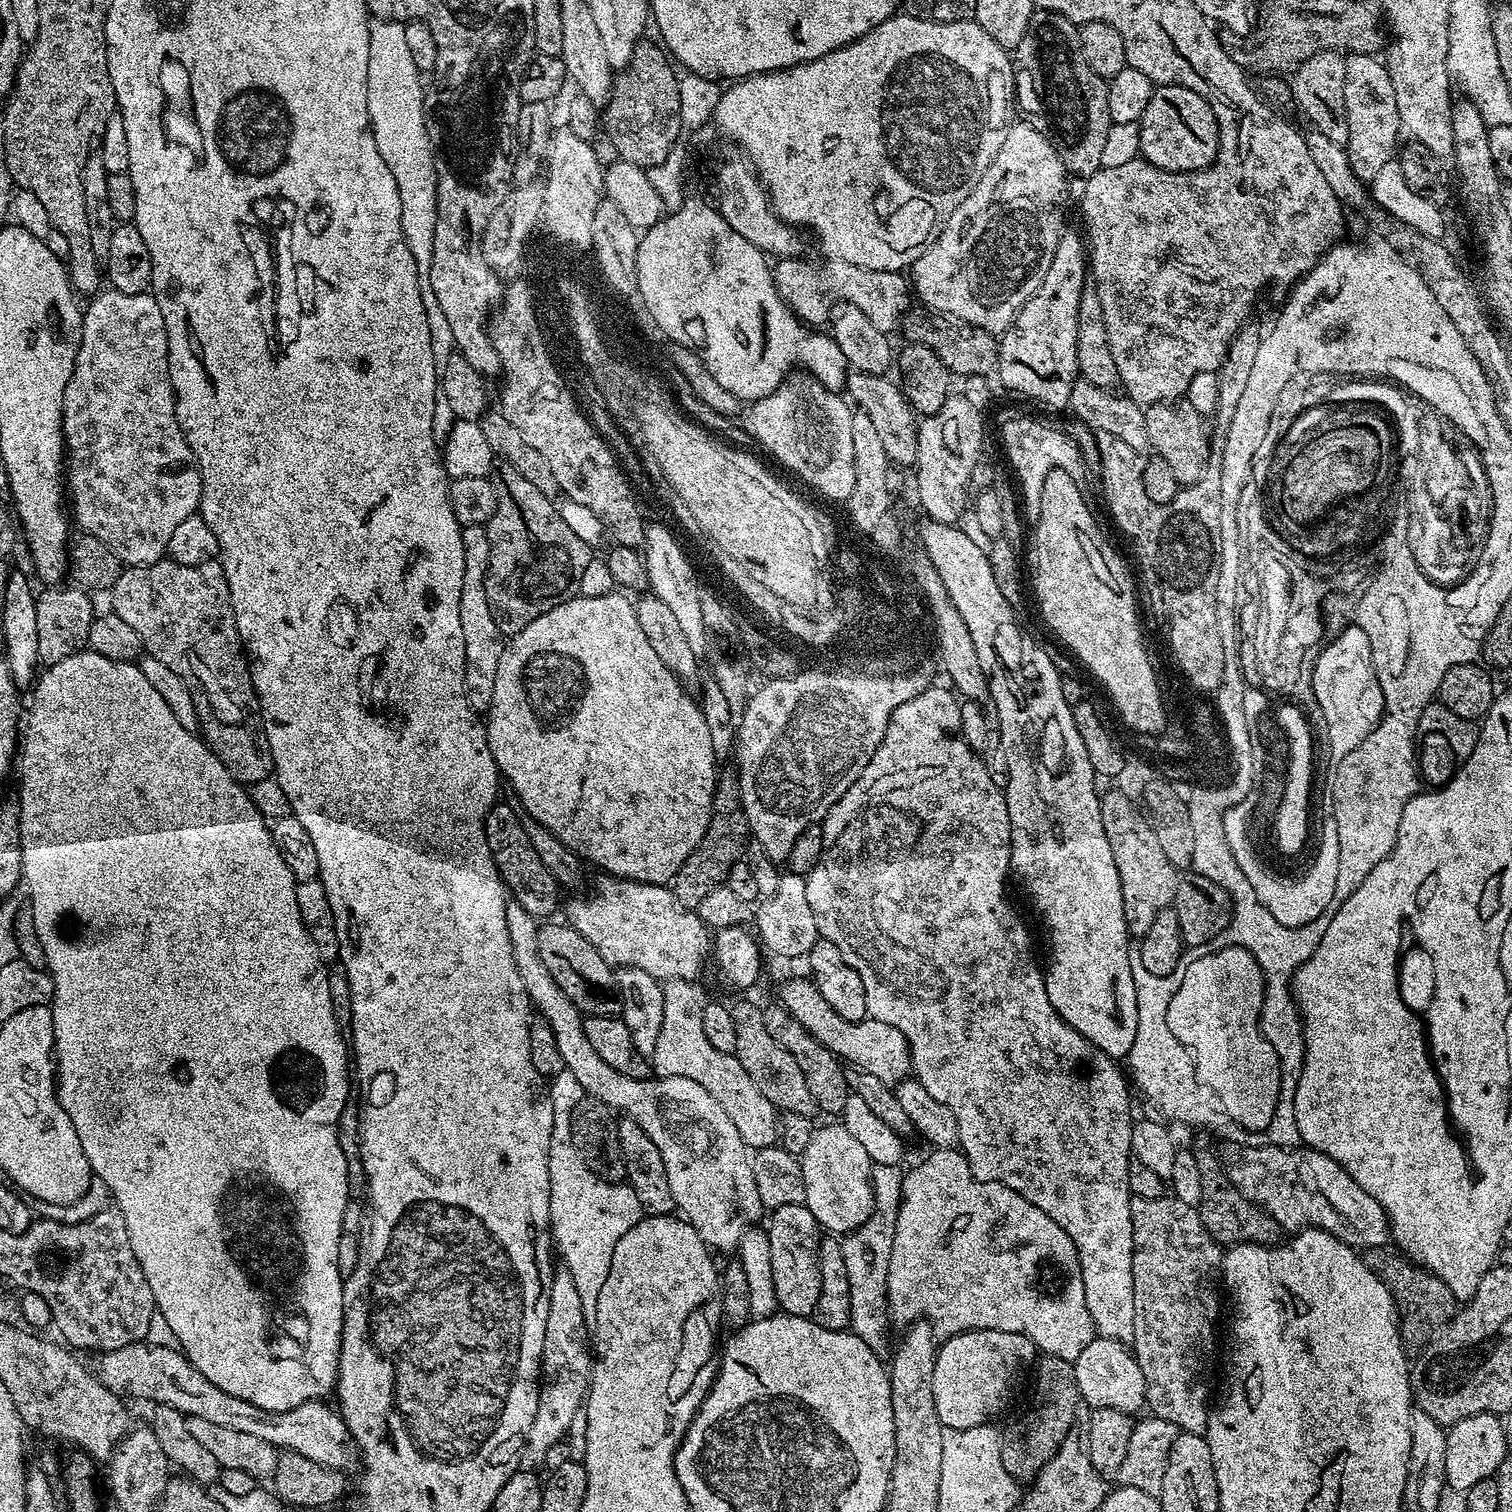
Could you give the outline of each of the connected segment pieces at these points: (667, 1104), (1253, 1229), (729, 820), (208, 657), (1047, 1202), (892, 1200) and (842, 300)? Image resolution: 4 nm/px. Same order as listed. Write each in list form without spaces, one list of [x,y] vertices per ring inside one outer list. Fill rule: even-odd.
[[[515,902],[505,903],[505,924],[510,938],[510,946],[514,954],[514,966],[522,978],[522,986],[526,990],[529,1001],[538,1013],[539,1019],[547,1020],[548,1029],[554,1034],[554,1042],[558,1042],[558,1054],[562,1054],[562,1062],[566,1071],[578,1078],[578,1086],[593,1100],[600,1100],[617,1113],[627,1119],[638,1122],[642,1130],[658,1146],[658,1154],[662,1154],[662,1166],[666,1166],[666,1178],[670,1182],[670,1194],[674,1194],[679,1215],[694,1226],[697,1234],[704,1239],[709,1249],[732,1248],[739,1249],[742,1234],[757,1223],[760,1212],[765,1206],[759,1200],[758,1189],[754,1184],[754,1174],[751,1173],[751,1159],[749,1149],[742,1142],[734,1122],[726,1115],[726,1110],[698,1086],[698,1082],[690,1082],[690,1078],[677,1076],[661,1076],[639,1080],[626,1078],[626,1074],[618,1074],[611,1066],[606,1066],[598,1054],[594,1054],[594,1046],[586,1042],[584,1016],[576,1009],[574,1002],[566,998],[566,994],[554,982],[550,970],[546,970],[542,960],[538,958],[537,917],[531,916],[522,906]]]
[[[1204,1134],[1196,1140],[1194,1145],[1198,1171],[1202,1174],[1202,1198],[1198,1211],[1202,1218],[1202,1226],[1206,1226],[1208,1233],[1215,1238],[1221,1246],[1234,1244],[1275,1244],[1281,1239],[1282,1229],[1280,1223],[1256,1203],[1250,1202],[1230,1182],[1220,1164],[1220,1157],[1215,1151],[1208,1149],[1209,1137]]]
[[[721,767],[716,774],[716,789],[712,795],[712,813],[706,826],[706,834],[702,834],[702,842],[694,846],[690,858],[682,862],[678,874],[670,882],[672,892],[680,907],[695,910],[704,895],[714,890],[719,884],[727,881],[733,866],[741,863],[749,843],[748,819],[740,801],[740,777],[735,767]]]
[[[165,558],[153,564],[128,566],[112,583],[111,611],[122,618],[134,630],[142,642],[145,653],[158,662],[166,662],[174,674],[186,682],[194,698],[198,732],[212,753],[230,770],[238,783],[245,786],[260,784],[273,775],[272,751],[264,729],[264,715],[260,713],[260,700],[252,684],[252,670],[246,649],[240,643],[238,626],[234,622],[234,610],[230,598],[230,586],[226,582],[224,568],[219,559],[201,564],[179,564],[177,560]]]
[[[929,686],[929,687],[927,687],[927,688],[925,688],[925,689],[924,689],[924,692],[923,692],[923,693],[922,693],[922,694],[918,694],[918,695],[917,695],[917,696],[915,696],[915,697],[914,697],[914,698],[910,698],[910,702],[906,702],[906,703],[905,703],[905,704],[903,704],[903,705],[902,705],[902,706],[898,706],[898,710],[894,710],[894,711],[893,711],[893,712],[892,712],[892,717],[891,717],[891,718],[890,718],[890,722],[889,722],[889,723],[888,723],[888,725],[887,725],[887,726],[886,726],[886,734],[885,734],[885,735],[884,735],[884,737],[883,737],[883,738],[882,738],[882,742],[881,742],[881,743],[880,743],[880,745],[879,745],[879,746],[878,746],[878,750],[874,750],[874,754],[873,754],[873,755],[872,755],[872,757],[871,757],[871,758],[870,758],[870,762],[869,762],[869,763],[868,763],[868,765],[866,765],[866,767],[865,767],[865,768],[864,768],[864,769],[863,769],[863,770],[862,770],[862,774],[861,774],[861,775],[860,775],[860,777],[859,777],[859,778],[858,778],[858,779],[856,779],[856,780],[855,780],[855,781],[854,781],[854,783],[853,783],[853,784],[852,784],[852,785],[851,785],[851,786],[850,786],[850,790],[846,790],[846,794],[842,794],[842,798],[841,798],[841,799],[840,799],[840,800],[838,800],[838,801],[836,801],[836,803],[835,803],[835,804],[833,804],[833,806],[832,806],[832,808],[831,808],[831,810],[830,810],[830,811],[828,811],[828,814],[827,814],[827,816],[825,816],[825,817],[824,817],[824,819],[823,819],[823,821],[822,821],[822,827],[823,827],[823,829],[824,829],[824,850],[823,850],[823,852],[822,852],[822,854],[821,854],[821,855],[820,855],[820,857],[819,857],[819,858],[818,858],[818,862],[817,862],[817,863],[816,863],[816,865],[815,865],[815,866],[814,866],[814,870],[810,870],[810,871],[809,871],[809,872],[808,872],[808,875],[807,875],[807,877],[806,877],[806,902],[810,902],[810,910],[812,910],[812,914],[814,914],[814,920],[818,920],[818,922],[824,922],[824,910],[826,910],[826,906],[828,906],[828,898],[830,898],[830,896],[836,896],[836,894],[838,894],[838,888],[842,888],[842,886],[846,886],[846,888],[858,888],[858,886],[860,886],[860,969],[858,969],[858,978],[862,978],[862,990],[864,990],[864,991],[865,991],[865,992],[866,992],[866,1006],[867,1006],[867,1007],[868,1007],[868,1016],[869,1016],[869,1017],[871,1017],[871,1019],[874,1019],[874,1020],[877,1020],[877,1021],[878,1021],[878,1022],[886,1022],[886,1026],[894,1026],[894,1030],[898,1030],[898,1031],[899,1031],[899,1032],[900,1032],[900,1033],[902,1033],[902,1034],[903,1034],[903,1035],[904,1035],[904,1037],[905,1037],[905,1038],[906,1038],[906,1042],[907,1042],[907,1043],[908,1043],[908,1049],[909,1049],[909,1051],[910,1051],[910,1052],[911,1052],[911,1056],[912,1056],[912,1072],[913,1072],[913,1073],[914,1073],[914,1079],[916,1079],[916,1080],[917,1080],[917,1081],[918,1081],[918,1082],[922,1082],[922,1086],[926,1086],[926,1090],[927,1090],[927,1092],[929,1092],[929,1093],[930,1093],[930,1094],[931,1094],[931,1096],[933,1096],[933,1097],[934,1097],[934,1098],[938,1098],[938,1102],[942,1102],[942,1103],[943,1103],[943,1104],[945,1104],[945,1105],[946,1105],[946,1106],[950,1106],[950,1110],[951,1110],[951,1111],[952,1111],[952,1113],[953,1113],[953,1114],[954,1114],[954,1118],[955,1118],[955,1119],[956,1119],[956,1122],[957,1122],[957,1124],[958,1124],[958,1138],[959,1138],[959,1139],[960,1139],[960,1142],[959,1142],[959,1145],[958,1145],[958,1148],[959,1148],[959,1151],[961,1151],[961,1152],[963,1152],[963,1153],[964,1153],[964,1156],[965,1156],[965,1157],[966,1157],[966,1159],[968,1159],[968,1165],[969,1165],[969,1166],[970,1166],[970,1170],[971,1170],[971,1171],[972,1171],[972,1174],[973,1174],[973,1175],[974,1175],[974,1176],[976,1176],[976,1177],[978,1177],[978,1178],[979,1178],[979,1179],[980,1179],[980,1180],[996,1180],[996,1181],[997,1181],[997,1182],[998,1182],[998,1183],[1000,1183],[1000,1184],[1001,1184],[1001,1185],[1002,1185],[1002,1186],[1010,1186],[1010,1190],[1014,1190],[1014,1191],[1015,1191],[1015,1192],[1017,1192],[1017,1193],[1018,1193],[1018,1194],[1022,1194],[1022,1198],[1026,1198],[1026,1202],[1034,1202],[1034,1206],[1038,1206],[1038,1210],[1042,1210],[1042,1214],[1046,1214],[1046,1215],[1047,1215],[1047,1216],[1048,1216],[1048,1217],[1049,1217],[1049,1218],[1054,1218],[1054,1222],[1058,1222],[1058,1226],[1062,1226],[1062,1230],[1066,1230],[1066,1234],[1070,1234],[1070,1242],[1074,1242],[1074,1246],[1075,1246],[1075,1247],[1076,1247],[1076,1249],[1077,1249],[1077,1250],[1078,1250],[1078,1262],[1079,1262],[1079,1263],[1080,1263],[1080,1265],[1081,1265],[1081,1266],[1082,1266],[1082,1287],[1084,1287],[1084,1288],[1085,1288],[1085,1290],[1086,1290],[1086,1310],[1090,1310],[1090,1318],[1091,1318],[1091,1319],[1092,1319],[1092,1325],[1093,1325],[1093,1326],[1094,1326],[1094,1327],[1096,1327],[1096,1336],[1105,1336],[1105,1337],[1106,1337],[1106,1338],[1110,1338],[1110,1339],[1111,1339],[1111,1340],[1117,1340],[1117,1341],[1118,1341],[1118,1342],[1122,1342],[1122,1343],[1123,1343],[1123,1344],[1126,1344],[1126,1345],[1131,1345],[1131,1342],[1132,1342],[1132,1339],[1133,1339],[1133,1338],[1134,1338],[1134,1274],[1133,1274],[1133,1273],[1132,1273],[1132,1202],[1133,1202],[1133,1199],[1134,1199],[1134,1197],[1133,1197],[1133,1194],[1132,1194],[1132,1191],[1131,1191],[1131,1190],[1130,1190],[1130,1186],[1129,1186],[1129,1185],[1128,1185],[1128,1163],[1129,1163],[1129,1162],[1131,1162],[1131,1160],[1132,1160],[1132,1159],[1133,1159],[1133,1155],[1132,1155],[1132,1150],[1131,1150],[1131,1130],[1132,1130],[1132,1125],[1133,1125],[1133,1123],[1134,1123],[1134,1115],[1133,1115],[1133,1116],[1132,1116],[1132,1108],[1131,1108],[1131,1106],[1130,1106],[1130,1105],[1128,1105],[1128,1088],[1129,1088],[1129,1089],[1130,1089],[1130,1084],[1129,1084],[1129,1081],[1128,1081],[1128,1080],[1127,1080],[1127,1079],[1126,1079],[1126,1076],[1125,1076],[1125,1073],[1124,1073],[1124,1072],[1123,1072],[1123,1071],[1122,1071],[1122,1068],[1121,1068],[1121,1072],[1122,1072],[1122,1073],[1120,1073],[1120,1068],[1119,1068],[1119,1066],[1118,1066],[1118,1065],[1116,1065],[1116,1064],[1119,1064],[1119,1063],[1117,1063],[1117,1061],[1116,1061],[1116,1060],[1115,1060],[1115,1059],[1113,1059],[1113,1057],[1111,1057],[1111,1056],[1107,1056],[1107,1054],[1106,1054],[1106,1053],[1105,1053],[1105,1052],[1103,1052],[1103,1051],[1102,1051],[1102,1050],[1098,1050],[1098,1049],[1097,1049],[1097,1048],[1093,1048],[1093,1047],[1092,1047],[1092,1044],[1091,1044],[1091,1043],[1090,1043],[1090,1041],[1088,1041],[1088,1040],[1087,1040],[1087,1038],[1086,1038],[1086,1037],[1084,1037],[1084,1036],[1083,1036],[1083,1035],[1082,1035],[1082,1034],[1078,1034],[1078,1030],[1074,1030],[1074,1029],[1073,1029],[1073,1028],[1071,1028],[1071,1026],[1070,1026],[1070,1025],[1068,1025],[1068,1024],[1067,1024],[1067,1022],[1066,1022],[1066,1021],[1065,1021],[1065,1020],[1063,1020],[1063,1018],[1062,1018],[1062,1017],[1061,1017],[1061,1016],[1060,1016],[1060,1015],[1058,1015],[1058,1013],[1056,1013],[1056,1011],[1055,1011],[1055,1010],[1054,1010],[1054,1006],[1050,1006],[1050,998],[1046,998],[1046,986],[1045,986],[1045,985],[1044,985],[1044,972],[1043,972],[1043,971],[1042,971],[1042,968],[1041,968],[1041,965],[1040,965],[1040,968],[1039,968],[1039,966],[1038,966],[1038,965],[1036,965],[1036,956],[1035,956],[1035,954],[1034,954],[1034,953],[1032,953],[1032,936],[1031,936],[1031,934],[1030,934],[1030,933],[1028,933],[1028,928],[1027,928],[1027,926],[1026,926],[1026,924],[1027,924],[1027,923],[1025,923],[1025,921],[1024,921],[1024,920],[1023,920],[1023,919],[1021,919],[1021,920],[1014,920],[1014,914],[1015,914],[1015,913],[1016,913],[1016,912],[1010,912],[1010,910],[1008,910],[1008,908],[1006,908],[1006,902],[1007,902],[1007,901],[1008,901],[1008,900],[1009,900],[1009,899],[1010,899],[1010,893],[1008,893],[1008,892],[1007,892],[1007,890],[1006,890],[1006,889],[1004,889],[1004,883],[1006,883],[1006,882],[1007,882],[1007,880],[1010,880],[1010,869],[1009,869],[1009,864],[1010,864],[1010,850],[1011,850],[1011,849],[1012,849],[1012,839],[1011,839],[1011,838],[1010,838],[1010,830],[1011,830],[1011,829],[1012,829],[1012,827],[1011,827],[1011,826],[1010,826],[1010,814],[1009,814],[1009,813],[1008,813],[1008,807],[1007,807],[1007,806],[1006,806],[1006,798],[1005,798],[1005,797],[1004,797],[1004,790],[1003,790],[1003,787],[1001,787],[1001,785],[1000,785],[1000,784],[999,784],[999,783],[998,783],[998,784],[997,784],[997,785],[996,785],[996,780],[995,780],[995,778],[994,778],[994,777],[992,777],[992,776],[991,776],[991,774],[990,774],[990,773],[988,773],[988,768],[987,768],[987,766],[986,766],[986,765],[984,765],[984,764],[983,764],[983,762],[982,762],[982,761],[980,761],[980,759],[981,759],[981,757],[980,757],[980,756],[979,756],[979,755],[977,755],[977,753],[975,753],[975,752],[973,752],[973,751],[972,751],[972,747],[970,747],[970,745],[969,745],[969,744],[967,744],[967,742],[966,742],[966,741],[965,741],[965,740],[964,740],[964,736],[963,736],[963,735],[962,735],[962,733],[960,733],[960,705],[961,705],[961,701],[960,701],[960,700],[959,700],[959,699],[957,699],[957,697],[956,697],[956,696],[955,696],[955,695],[953,695],[953,693],[952,693],[952,692],[951,692],[951,691],[949,691],[949,689],[948,689],[948,688],[947,688],[947,687],[945,687],[945,688],[946,688],[946,689],[944,689],[944,688],[935,688],[935,686]]]
[[[876,1166],[871,1172],[875,1196],[873,1212],[860,1228],[847,1233],[842,1240],[842,1258],[846,1258],[846,1278],[850,1278],[850,1328],[859,1334],[878,1354],[889,1351],[888,1266],[894,1238],[894,1226],[900,1209],[900,1195],[905,1173],[896,1166]]]
[[[780,258],[775,261],[772,270],[776,293],[806,324],[820,326],[824,319],[827,321],[833,315],[834,306],[849,304],[862,310],[867,321],[877,330],[892,334],[896,327],[896,331],[901,327],[902,321],[909,315],[908,303],[914,300],[909,277],[903,271],[862,270],[862,266],[830,259],[823,263],[824,268],[815,268],[804,258]]]

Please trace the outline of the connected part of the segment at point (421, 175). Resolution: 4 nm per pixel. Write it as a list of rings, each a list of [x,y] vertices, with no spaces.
[[[376,22],[370,27],[370,62],[368,63],[368,113],[372,123],[374,142],[378,146],[378,154],[386,166],[390,166],[390,174],[394,174],[394,182],[398,182],[398,198],[402,200],[402,234],[406,238],[406,246],[410,246],[410,254],[414,254],[414,266],[418,266],[420,275],[420,293],[426,306],[426,322],[430,326],[430,350],[434,354],[434,374],[442,378],[446,374],[446,366],[456,352],[454,334],[450,331],[450,322],[446,322],[446,314],[434,296],[430,286],[430,268],[434,258],[434,222],[436,221],[436,167],[435,154],[432,152],[431,139],[427,134],[424,121],[425,86],[420,85],[422,73],[415,68],[406,46],[406,30],[403,23]]]

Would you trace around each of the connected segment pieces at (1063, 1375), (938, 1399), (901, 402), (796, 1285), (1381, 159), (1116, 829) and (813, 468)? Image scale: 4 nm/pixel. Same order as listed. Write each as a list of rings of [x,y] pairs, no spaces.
[[[1041,1355],[1035,1361],[1036,1385],[1032,1388],[1032,1405],[1009,1426],[1000,1438],[1002,1466],[1017,1482],[1030,1482],[1054,1458],[1058,1446],[1077,1423],[1076,1410],[1081,1407],[1080,1391],[1074,1378],[1073,1361]]]
[[[974,1328],[971,1332],[960,1332],[957,1336],[947,1337],[939,1345],[936,1353],[936,1361],[934,1362],[934,1407],[938,1410],[938,1418],[945,1429],[951,1430],[953,1428],[973,1428],[979,1424],[986,1424],[995,1421],[995,1416],[1000,1412],[1000,1400],[1004,1400],[1008,1396],[1008,1391],[1012,1388],[1012,1379],[1016,1376],[1016,1371],[1019,1368],[1024,1368],[1033,1363],[1037,1359],[1038,1349],[1032,1345],[1032,1340],[1026,1338],[1022,1334],[1014,1334],[1006,1330],[986,1330],[985,1328]]]
[[[849,371],[846,381],[846,396],[859,411],[864,412],[874,425],[878,439],[886,450],[889,461],[893,465],[915,465],[918,454],[918,416],[908,404],[907,398],[901,391],[901,385],[895,379],[890,380],[887,375],[875,376],[874,374]]]
[[[803,1204],[778,1206],[771,1209],[766,1223],[770,1238],[770,1266],[774,1266],[774,1294],[778,1294],[779,1311],[789,1316],[811,1317],[822,1290],[822,1274],[818,1270],[818,1246],[822,1228]]]
[[[1366,52],[1351,53],[1344,62],[1346,82],[1342,82],[1338,90],[1346,106],[1346,149],[1350,166],[1354,174],[1365,182],[1371,182],[1382,166],[1394,159],[1402,137],[1398,102],[1394,98],[1394,82],[1390,82],[1387,63],[1383,59],[1376,59],[1380,58]]]
[[[1103,793],[1100,798],[1102,830],[1106,830],[1106,842],[1110,842],[1110,854],[1114,854],[1114,866],[1118,866],[1118,878],[1122,882],[1122,902],[1129,937],[1144,932],[1152,923],[1156,908],[1172,896],[1173,876],[1164,853],[1157,847],[1152,832],[1144,827],[1140,816],[1120,796]]]
[[[792,374],[783,384],[761,400],[755,401],[749,408],[752,408],[748,412],[749,430],[782,467],[789,468],[796,476],[801,476],[814,491],[821,492],[828,500],[846,502],[850,498],[850,490],[854,490],[853,409],[843,395],[822,386],[812,376]]]

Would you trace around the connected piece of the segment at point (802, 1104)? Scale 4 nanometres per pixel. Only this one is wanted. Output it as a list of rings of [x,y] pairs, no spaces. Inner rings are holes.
[[[740,1000],[737,1004],[733,1003],[731,1009],[738,1041],[734,1055],[738,1058],[738,1062],[742,1062],[742,1070],[750,1074],[750,1082],[754,1082],[754,1086],[758,1086],[763,1096],[780,1112],[793,1112],[811,1117],[817,1111],[817,1107],[814,1098],[810,1098],[806,1078],[802,1078],[802,1070],[796,1059],[782,1046],[778,1046],[774,1038],[770,1038],[761,1005]]]

